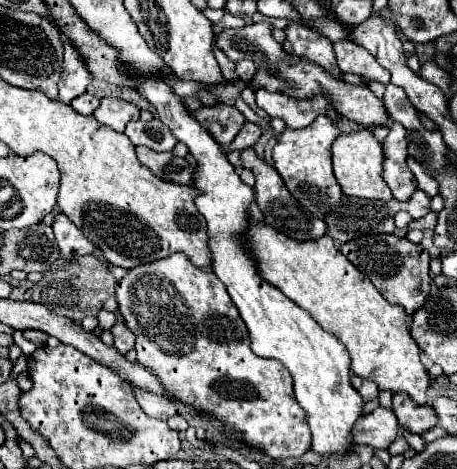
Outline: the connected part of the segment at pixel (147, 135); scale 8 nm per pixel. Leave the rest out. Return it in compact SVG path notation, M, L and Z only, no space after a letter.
M152 119L148 123L144 121L130 121L124 129L124 133L130 137L134 145L144 145L152 151L172 151L176 145L174 135L164 127L160 119Z

